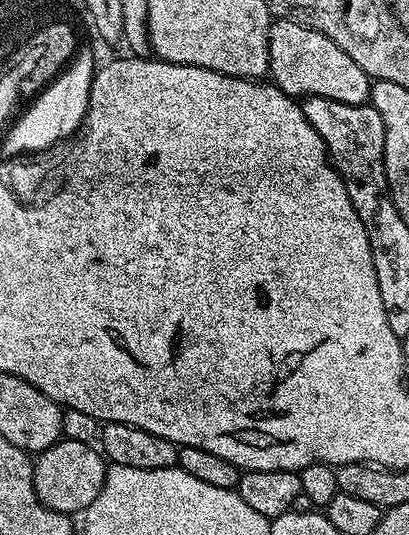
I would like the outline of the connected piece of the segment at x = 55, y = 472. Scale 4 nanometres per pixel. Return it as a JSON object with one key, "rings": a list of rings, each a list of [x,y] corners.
{"rings":[[[64,436],[35,455],[32,463],[34,492],[38,500],[46,504],[46,508],[54,508],[54,512],[76,516],[87,510],[90,504],[94,504],[98,492],[102,492],[106,459],[95,445],[92,446],[87,446],[76,438]]]}

